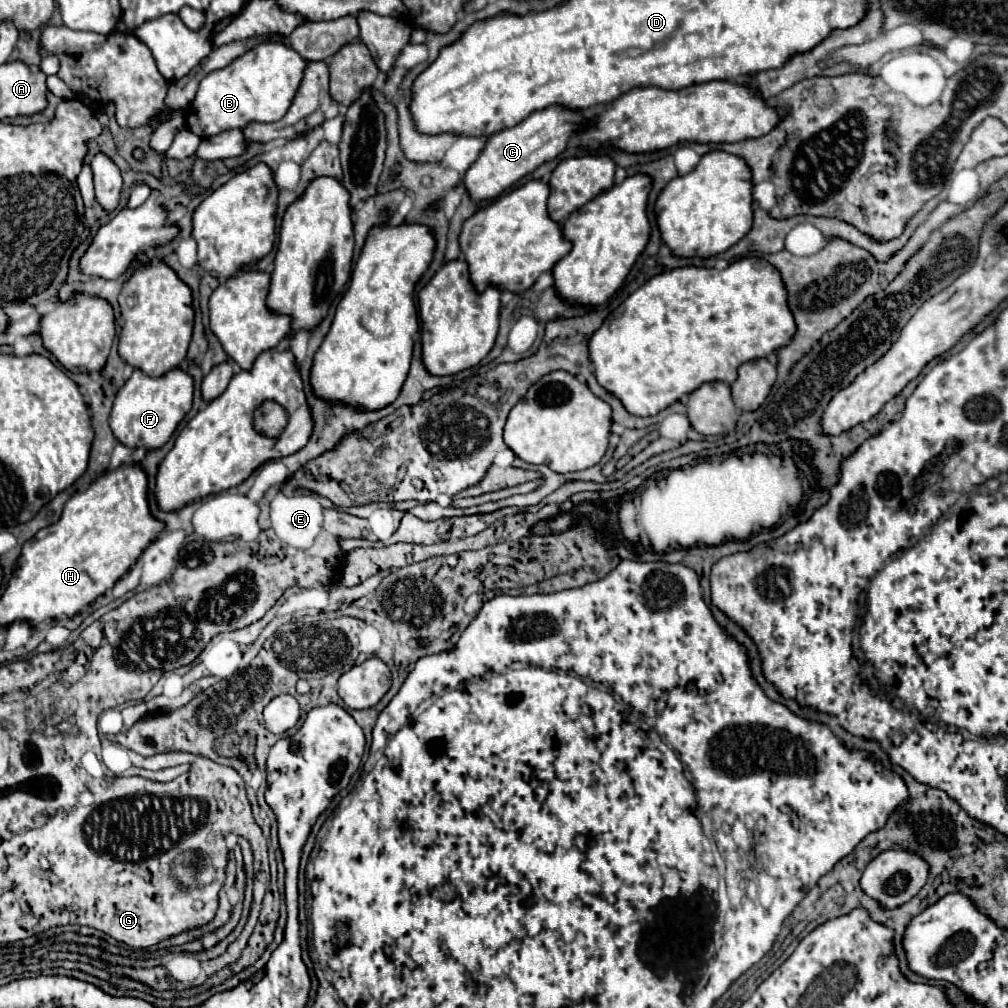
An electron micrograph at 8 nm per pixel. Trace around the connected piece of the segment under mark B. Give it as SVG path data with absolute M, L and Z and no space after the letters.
M268 41L260 47L254 47L240 59L234 59L228 67L214 71L202 79L200 89L190 109L186 111L188 129L206 139L226 129L242 129L254 121L272 123L282 119L292 103L292 95L300 85L304 67L306 61L282 43Z

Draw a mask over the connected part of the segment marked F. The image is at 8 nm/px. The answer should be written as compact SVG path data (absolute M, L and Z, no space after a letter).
M136 369L132 377L124 383L124 387L116 393L114 407L110 411L110 429L114 437L130 449L138 447L144 447L148 451L160 449L162 445L168 443L178 423L190 411L192 393L194 393L192 377L182 369L168 371L162 377L148 377Z

